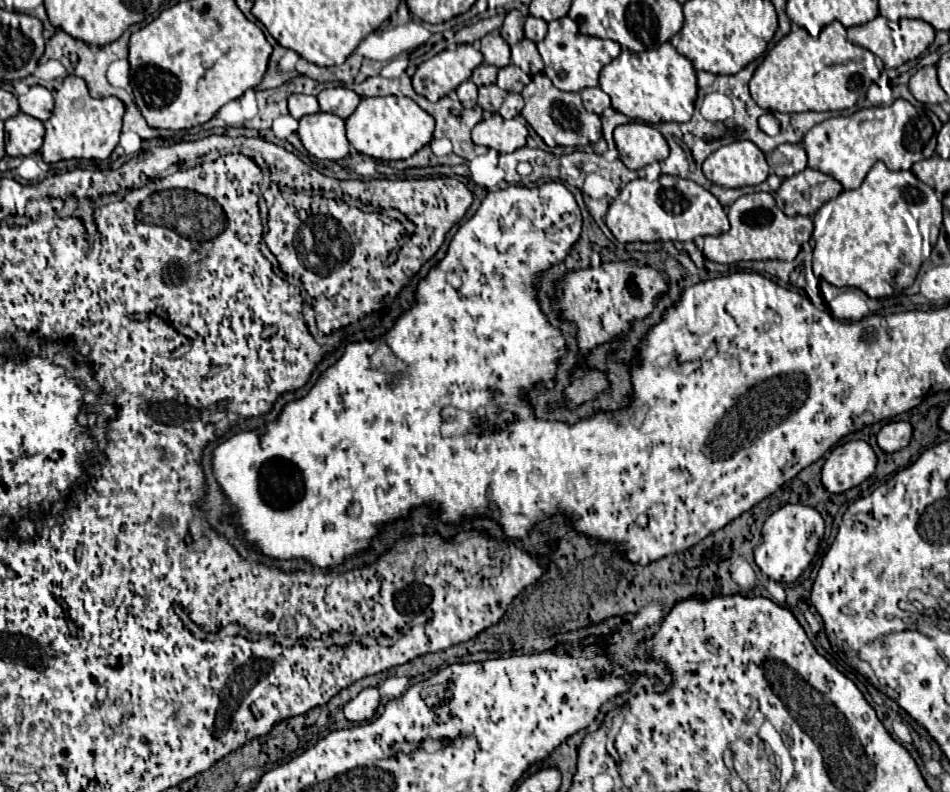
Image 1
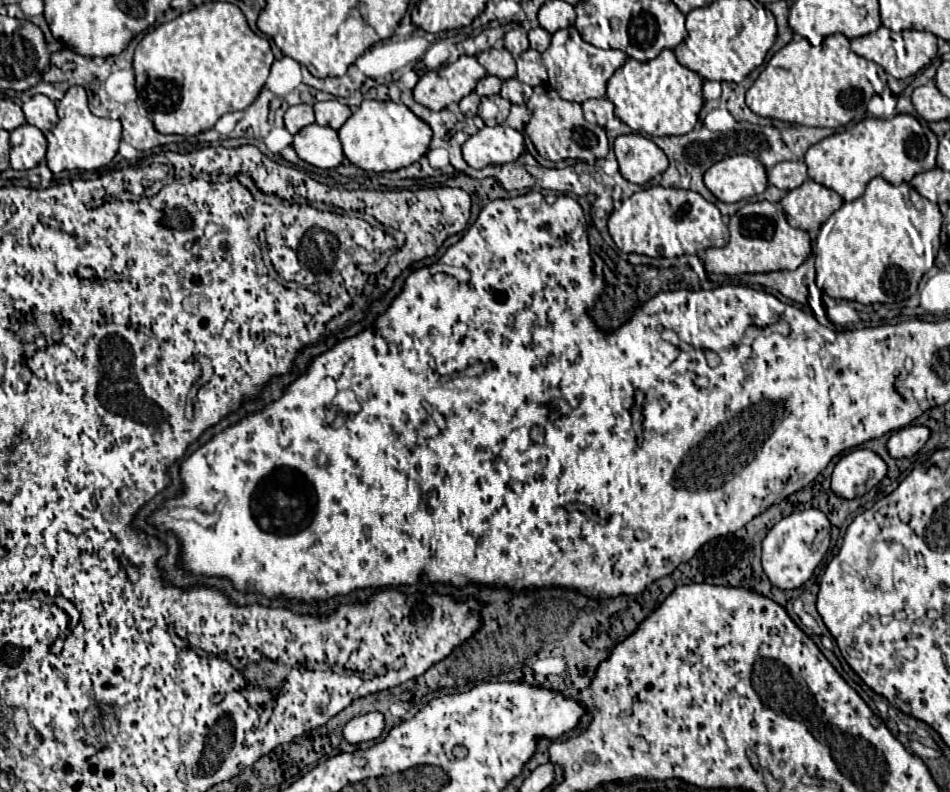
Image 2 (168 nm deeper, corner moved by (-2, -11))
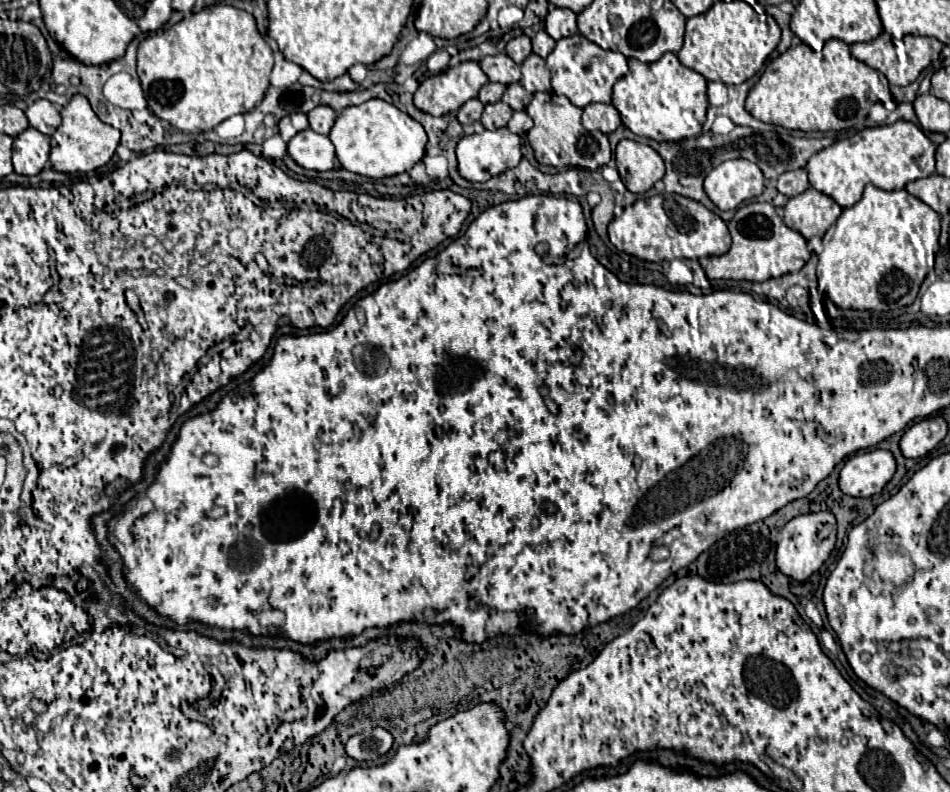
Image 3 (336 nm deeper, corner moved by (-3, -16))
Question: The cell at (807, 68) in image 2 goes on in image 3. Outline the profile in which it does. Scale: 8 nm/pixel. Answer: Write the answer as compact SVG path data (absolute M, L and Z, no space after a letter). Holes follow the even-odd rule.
M839 39L827 41L819 54L813 52L809 46L799 44L789 48L779 58L771 60L761 74L759 82L751 88L745 110L761 122L779 124L789 130L803 130L803 132L839 132L847 128L865 128L865 118L871 106L876 102L887 103L892 100L889 84L885 76L851 55L851 46Z

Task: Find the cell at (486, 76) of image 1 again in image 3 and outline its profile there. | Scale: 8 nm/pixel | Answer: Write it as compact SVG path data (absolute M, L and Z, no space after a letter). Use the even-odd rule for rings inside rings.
M487 82L483 88L481 88L481 92L479 92L479 100L483 102L483 104L493 104L493 102L499 102L501 100L501 96L503 96L503 92L505 92L505 84L495 84L495 82Z

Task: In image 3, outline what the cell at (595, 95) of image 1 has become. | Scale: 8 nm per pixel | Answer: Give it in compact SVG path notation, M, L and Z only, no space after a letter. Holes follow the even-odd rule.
M589 104L583 108L583 126L609 134L621 126L621 116L611 104Z

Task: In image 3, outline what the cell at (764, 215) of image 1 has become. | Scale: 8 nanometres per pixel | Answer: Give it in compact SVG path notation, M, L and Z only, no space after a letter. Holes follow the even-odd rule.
M767 202L741 206L727 226L733 238L731 250L723 256L711 256L705 260L703 268L709 278L765 282L769 278L779 278L789 272L799 272L809 260L805 238L799 236L799 232L787 228L775 208Z

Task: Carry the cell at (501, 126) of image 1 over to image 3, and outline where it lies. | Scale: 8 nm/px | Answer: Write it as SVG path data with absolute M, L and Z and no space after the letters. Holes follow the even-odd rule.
M499 128L493 132L483 130L481 134L463 136L455 148L457 162L459 162L459 174L469 182L487 182L491 176L499 176L501 172L515 168L520 163L523 157L521 147L521 137L509 132L507 128Z

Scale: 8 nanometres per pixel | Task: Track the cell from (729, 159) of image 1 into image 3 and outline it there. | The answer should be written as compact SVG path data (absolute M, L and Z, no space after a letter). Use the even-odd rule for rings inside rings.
M743 158L719 164L705 178L705 192L719 210L735 210L741 202L759 196L763 188L763 172Z

